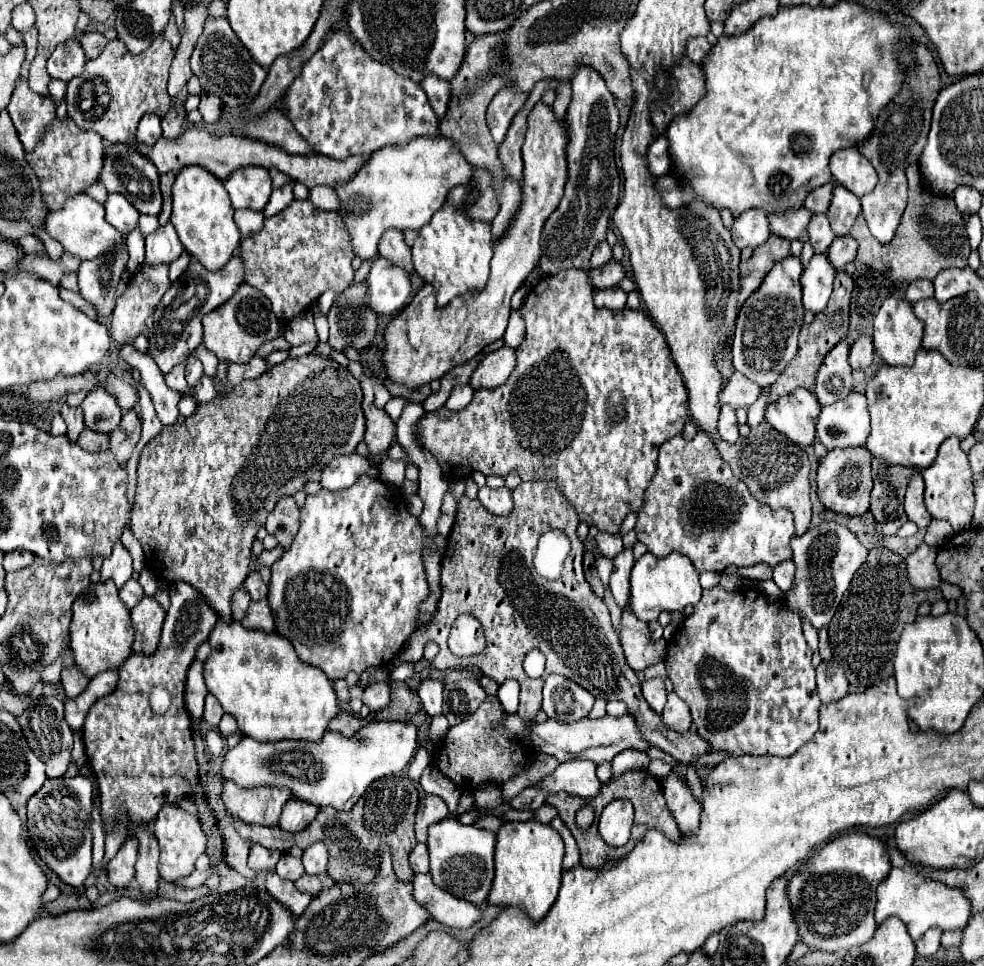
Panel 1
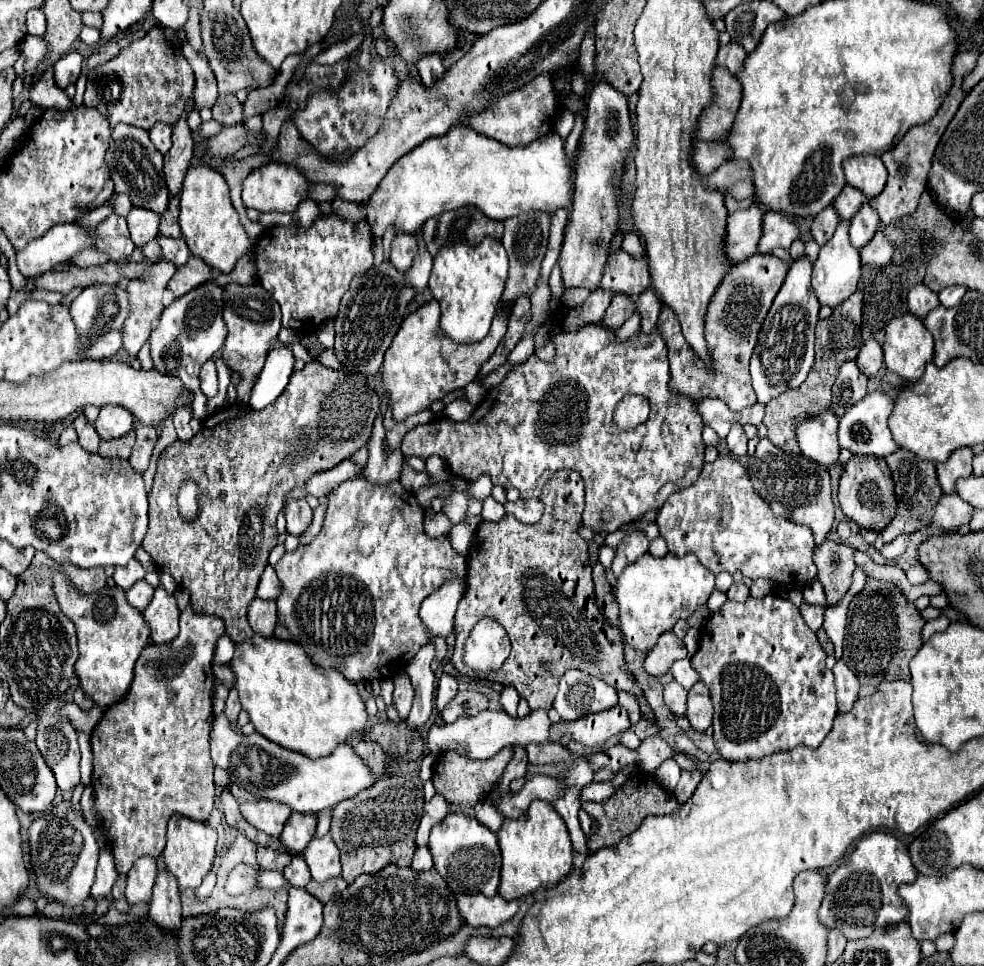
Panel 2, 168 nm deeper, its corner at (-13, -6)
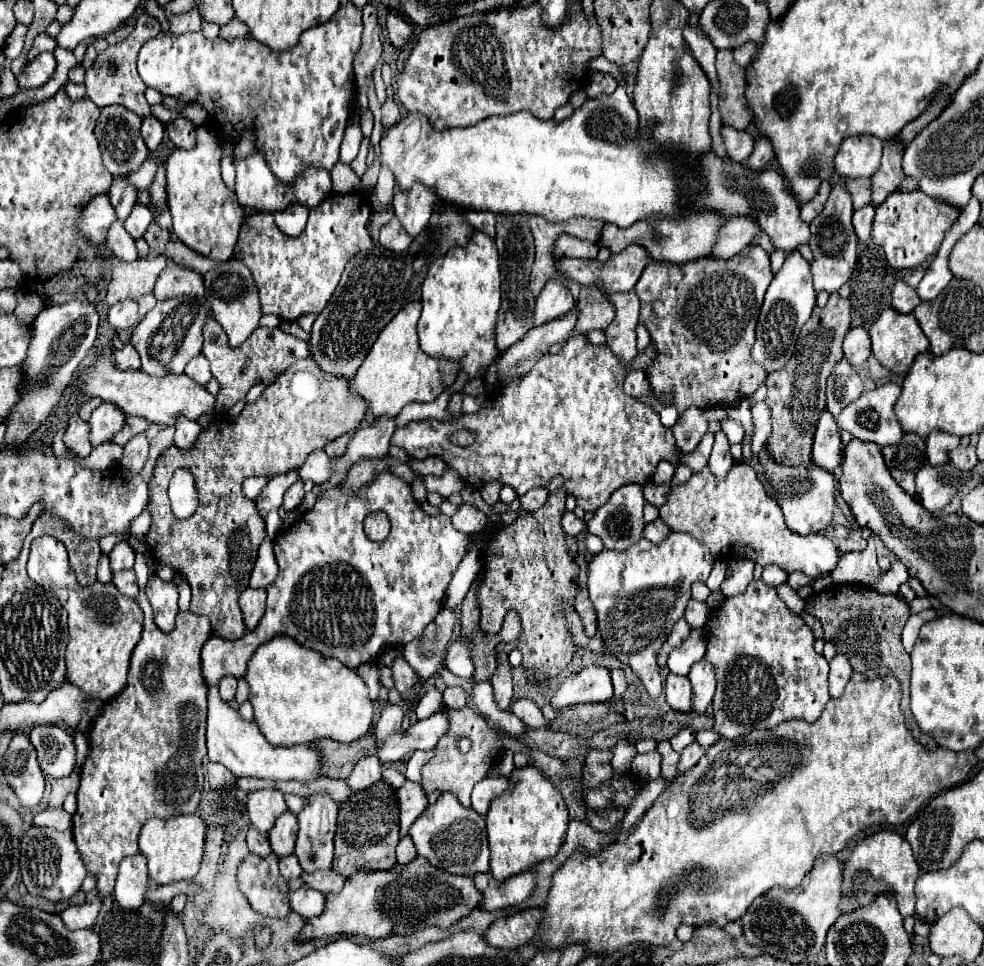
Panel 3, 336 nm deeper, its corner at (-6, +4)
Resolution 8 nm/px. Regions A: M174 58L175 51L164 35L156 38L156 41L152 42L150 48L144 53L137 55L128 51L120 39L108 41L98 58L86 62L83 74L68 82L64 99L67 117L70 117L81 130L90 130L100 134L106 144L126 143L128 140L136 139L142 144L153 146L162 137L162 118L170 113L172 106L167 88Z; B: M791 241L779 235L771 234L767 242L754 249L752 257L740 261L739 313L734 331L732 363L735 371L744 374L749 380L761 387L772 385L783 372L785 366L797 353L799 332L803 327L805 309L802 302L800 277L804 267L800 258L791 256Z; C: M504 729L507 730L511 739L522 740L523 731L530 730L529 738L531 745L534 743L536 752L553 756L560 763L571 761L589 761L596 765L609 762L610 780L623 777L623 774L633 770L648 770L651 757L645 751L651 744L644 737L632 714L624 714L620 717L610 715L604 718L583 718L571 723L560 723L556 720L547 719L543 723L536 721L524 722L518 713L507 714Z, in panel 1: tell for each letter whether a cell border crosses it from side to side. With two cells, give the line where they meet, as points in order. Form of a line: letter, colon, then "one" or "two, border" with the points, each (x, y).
A: two, border (161, 119), (155, 113), (146, 113), (137, 124), (135, 138)
B: two, border (790, 256), (780, 259), (767, 272), (758, 287), (739, 308)
C: two, border (644, 751), (635, 749), (624, 750), (618, 753), (609, 763)

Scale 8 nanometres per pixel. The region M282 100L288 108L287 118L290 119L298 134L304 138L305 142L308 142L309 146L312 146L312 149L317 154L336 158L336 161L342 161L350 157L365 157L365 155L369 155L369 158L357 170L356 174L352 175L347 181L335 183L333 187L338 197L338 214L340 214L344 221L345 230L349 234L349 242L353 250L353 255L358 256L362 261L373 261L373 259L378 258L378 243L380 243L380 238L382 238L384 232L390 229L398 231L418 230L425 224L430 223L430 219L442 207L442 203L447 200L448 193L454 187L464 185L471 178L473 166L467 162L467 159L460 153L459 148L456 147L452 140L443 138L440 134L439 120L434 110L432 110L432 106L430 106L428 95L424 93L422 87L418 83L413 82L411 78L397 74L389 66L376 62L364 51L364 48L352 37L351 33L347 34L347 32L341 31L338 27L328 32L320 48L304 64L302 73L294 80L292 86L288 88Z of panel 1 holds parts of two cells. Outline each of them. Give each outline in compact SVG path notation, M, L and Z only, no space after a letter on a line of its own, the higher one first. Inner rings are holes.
M338 27L328 32L320 48L304 64L302 73L288 88L282 100L288 108L287 118L304 141L317 154L336 158L336 161L372 155L383 146L399 148L416 138L434 140L441 135L439 120L422 87L411 78L397 74L389 66L376 62L351 33L347 34Z
M440 135L439 138L430 139L430 138L416 138L408 142L408 145L400 146L399 148L395 146L383 146L380 150L376 150L372 155L369 155L369 158L362 164L356 174L352 175L349 180L344 182L335 183L333 189L336 191L338 197L338 214L340 214L342 220L344 221L345 230L349 234L349 242L353 250L353 255L358 256L361 260L371 260L378 258L378 243L380 243L380 238L384 235L384 232L387 232L390 229L395 229L398 231L408 231L408 230L418 230L420 227L425 224L430 223L433 215L436 211L442 207L442 203L447 200L448 193L452 189L459 185L464 185L468 182L468 179L471 178L473 166L467 162L467 159L464 158L460 150L452 140L448 138L443 138Z

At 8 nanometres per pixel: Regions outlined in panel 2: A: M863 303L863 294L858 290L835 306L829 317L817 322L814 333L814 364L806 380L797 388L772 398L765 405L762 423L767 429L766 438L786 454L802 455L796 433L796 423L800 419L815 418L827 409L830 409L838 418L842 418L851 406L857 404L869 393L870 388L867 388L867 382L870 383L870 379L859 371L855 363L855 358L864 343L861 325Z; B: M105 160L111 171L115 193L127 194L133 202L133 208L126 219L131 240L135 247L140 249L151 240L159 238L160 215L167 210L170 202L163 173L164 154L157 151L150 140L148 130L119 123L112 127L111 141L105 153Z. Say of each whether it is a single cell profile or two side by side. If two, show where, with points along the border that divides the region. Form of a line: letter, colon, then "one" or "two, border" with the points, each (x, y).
A: two, border (854, 360), (846, 360), (840, 366), (831, 386), (830, 408)
B: two, border (133, 207), (148, 208), (160, 214)

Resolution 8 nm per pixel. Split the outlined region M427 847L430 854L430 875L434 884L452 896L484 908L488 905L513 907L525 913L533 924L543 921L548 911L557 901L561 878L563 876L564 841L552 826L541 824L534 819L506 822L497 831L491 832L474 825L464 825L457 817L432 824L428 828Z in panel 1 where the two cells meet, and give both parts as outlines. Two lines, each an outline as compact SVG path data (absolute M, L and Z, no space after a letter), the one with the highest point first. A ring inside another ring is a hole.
M449 816L429 826L427 847L430 875L436 886L478 907L488 906L487 898L495 874L496 833L461 824L457 817Z
M534 819L503 824L496 833L495 874L487 898L488 905L519 909L533 924L543 921L557 901L564 853L564 841L552 826Z

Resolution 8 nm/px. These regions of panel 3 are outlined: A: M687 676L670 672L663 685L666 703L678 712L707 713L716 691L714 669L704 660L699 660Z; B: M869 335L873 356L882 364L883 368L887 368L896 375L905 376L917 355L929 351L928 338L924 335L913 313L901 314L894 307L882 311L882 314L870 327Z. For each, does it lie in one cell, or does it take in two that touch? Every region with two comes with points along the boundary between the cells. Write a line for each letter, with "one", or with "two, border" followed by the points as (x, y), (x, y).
A: two, border (687, 676), (691, 685), (691, 710)
B: one

